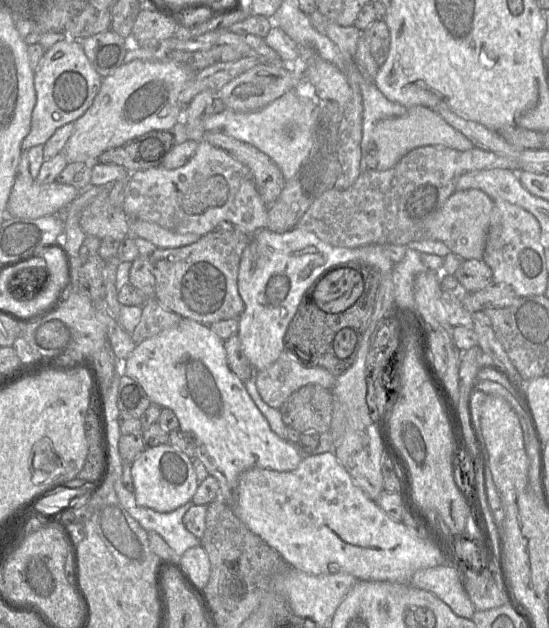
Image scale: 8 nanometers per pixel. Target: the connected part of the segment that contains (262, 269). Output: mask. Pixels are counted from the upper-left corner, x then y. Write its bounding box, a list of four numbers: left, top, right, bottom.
[237,227,360,371]

